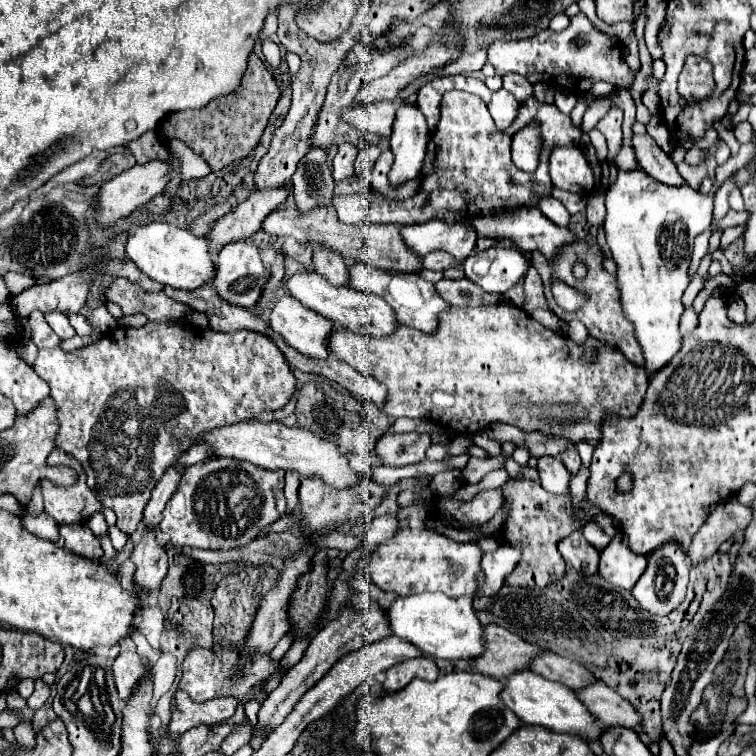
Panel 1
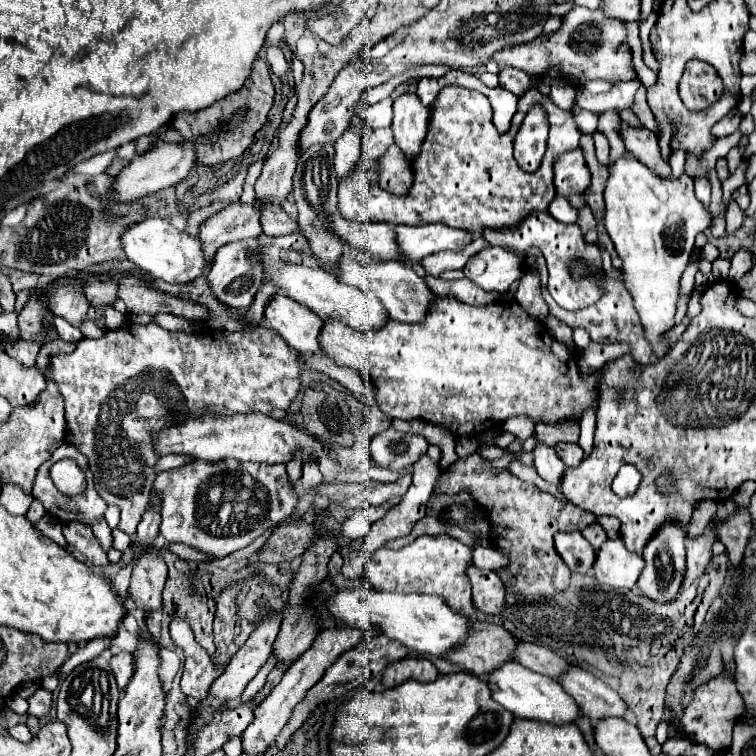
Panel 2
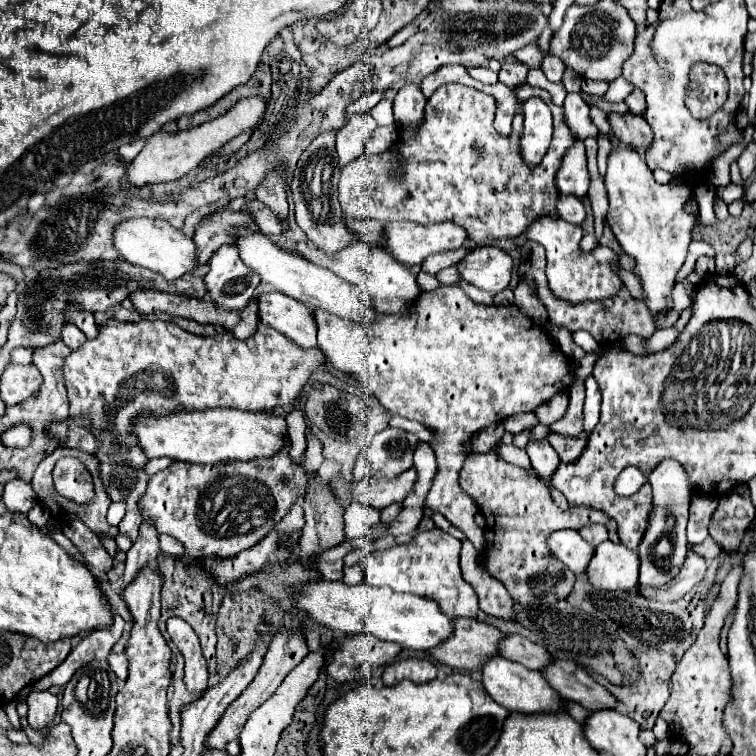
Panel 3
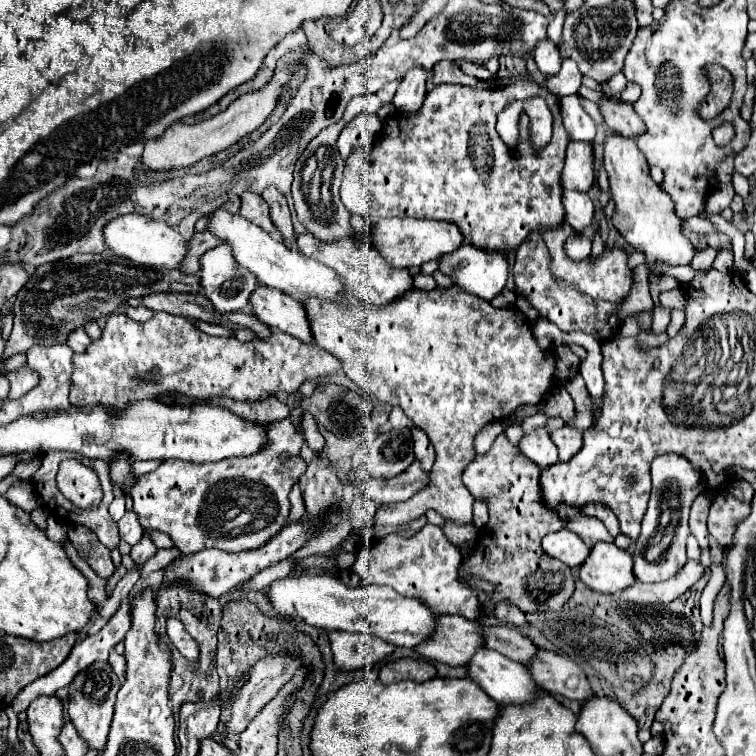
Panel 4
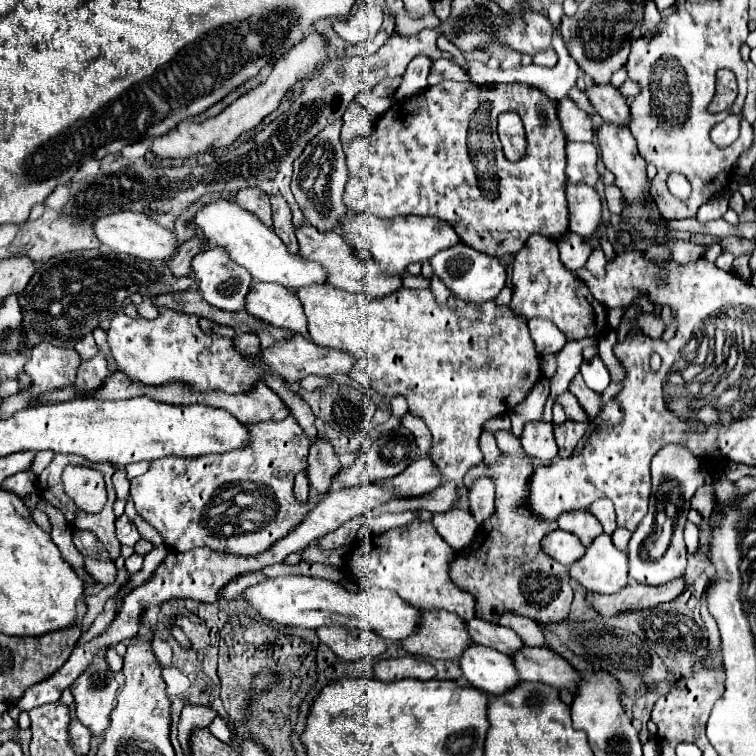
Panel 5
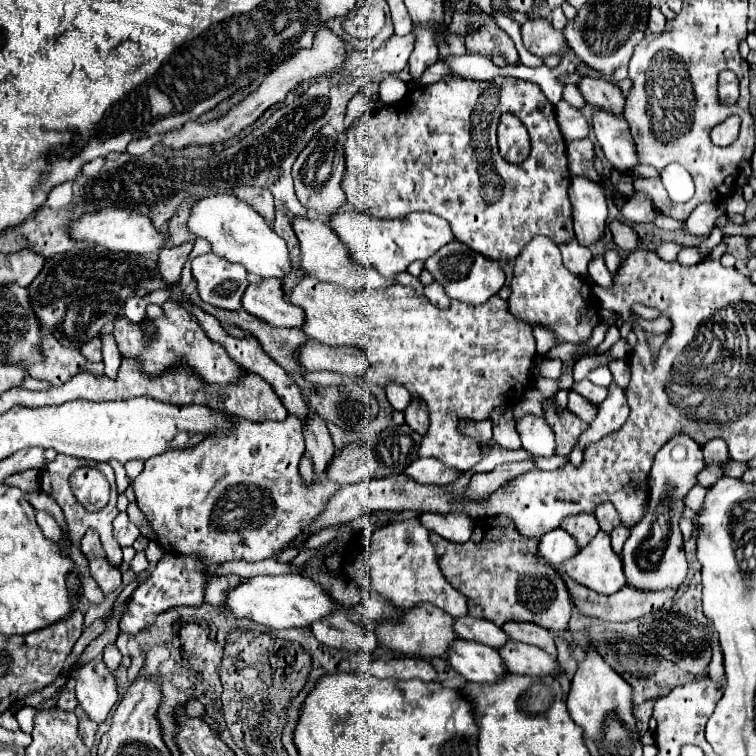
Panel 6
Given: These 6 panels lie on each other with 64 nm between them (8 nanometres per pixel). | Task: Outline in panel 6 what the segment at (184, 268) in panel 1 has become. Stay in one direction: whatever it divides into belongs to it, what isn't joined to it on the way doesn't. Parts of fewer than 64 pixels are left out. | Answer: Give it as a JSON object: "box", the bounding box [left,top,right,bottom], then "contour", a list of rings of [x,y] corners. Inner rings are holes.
{"box":[68,208,166,254],"contour":[[[104,208],[94,212],[84,212],[78,216],[70,226],[68,234],[72,240],[88,240],[92,244],[98,244],[102,248],[108,248],[112,252],[132,252],[132,254],[158,254],[160,248],[166,246],[166,240],[160,232],[152,226],[150,218],[144,214],[138,214],[128,208]]]}

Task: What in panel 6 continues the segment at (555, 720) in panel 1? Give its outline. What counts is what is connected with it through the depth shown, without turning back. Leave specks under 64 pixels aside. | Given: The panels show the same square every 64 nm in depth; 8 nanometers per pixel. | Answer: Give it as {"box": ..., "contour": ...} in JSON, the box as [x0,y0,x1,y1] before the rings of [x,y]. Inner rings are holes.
{"box":[446,638,508,684],"contour":[[[456,638],[446,652],[446,658],[448,658],[448,664],[458,674],[478,684],[484,684],[484,682],[492,684],[508,672],[504,670],[504,664],[494,648],[476,644],[472,640]]]}

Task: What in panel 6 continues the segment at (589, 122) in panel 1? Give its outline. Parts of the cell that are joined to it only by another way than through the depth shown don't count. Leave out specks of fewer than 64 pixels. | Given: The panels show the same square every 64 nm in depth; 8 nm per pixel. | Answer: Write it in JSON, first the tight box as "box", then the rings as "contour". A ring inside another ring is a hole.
{"box":[556,100,588,142],"contour":[[[560,100],[556,104],[556,118],[558,118],[560,130],[562,130],[566,142],[572,142],[576,138],[588,136],[588,122],[586,122],[586,118],[580,114],[578,108],[570,106],[568,102]]]}

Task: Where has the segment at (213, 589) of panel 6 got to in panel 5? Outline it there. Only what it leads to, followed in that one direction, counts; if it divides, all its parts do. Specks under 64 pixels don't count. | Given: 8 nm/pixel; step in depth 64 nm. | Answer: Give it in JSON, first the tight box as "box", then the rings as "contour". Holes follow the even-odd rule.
{"box":[218,572,266,598],"contour":[[[258,572],[236,576],[234,580],[230,580],[226,586],[222,586],[222,588],[218,590],[218,598],[236,598],[236,596],[240,596],[240,592],[242,592],[248,584],[258,584],[260,580],[266,580],[266,576],[264,576],[264,574],[258,574]]]}

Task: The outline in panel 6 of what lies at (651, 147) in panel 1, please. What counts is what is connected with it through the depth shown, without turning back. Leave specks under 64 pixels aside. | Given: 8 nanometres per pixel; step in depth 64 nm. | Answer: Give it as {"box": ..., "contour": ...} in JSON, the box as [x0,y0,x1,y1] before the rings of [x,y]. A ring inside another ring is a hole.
{"box":[576,76,624,114],"contour":[[[582,76],[580,82],[576,84],[578,90],[582,92],[582,96],[586,98],[586,102],[590,102],[592,106],[604,108],[612,114],[622,114],[624,108],[624,96],[620,92],[620,88],[604,78],[594,78],[594,76]]]}

